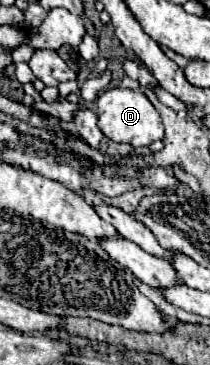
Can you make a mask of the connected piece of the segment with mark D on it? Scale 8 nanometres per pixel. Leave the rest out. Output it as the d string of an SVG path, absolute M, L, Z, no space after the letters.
M131 88L103 90L97 96L97 116L101 132L113 142L125 142L139 148L139 146L149 146L151 142L163 138L161 114L141 90L131 90Z

